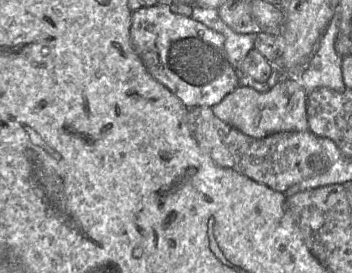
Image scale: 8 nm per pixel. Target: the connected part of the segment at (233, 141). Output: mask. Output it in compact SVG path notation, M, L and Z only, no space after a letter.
M211 107L188 108L188 127L199 147L220 167L230 168L279 192L326 170L320 137L310 130L280 132L263 138L243 134L215 116Z

